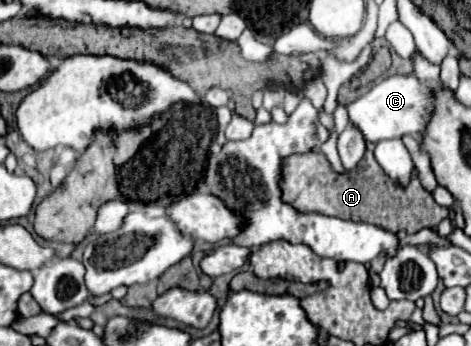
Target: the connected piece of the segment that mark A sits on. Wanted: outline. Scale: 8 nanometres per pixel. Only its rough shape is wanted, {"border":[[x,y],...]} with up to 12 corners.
{"border":[[372,152],[336,174],[324,154],[282,162],[282,196],[300,212],[436,230],[450,210],[416,172],[400,188]]}

